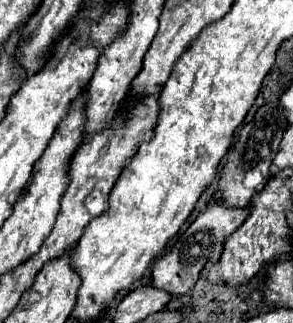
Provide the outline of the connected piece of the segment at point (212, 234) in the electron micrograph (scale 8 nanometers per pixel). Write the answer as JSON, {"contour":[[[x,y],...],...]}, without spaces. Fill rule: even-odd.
{"contour":[[[210,202],[208,208],[188,226],[188,230],[180,234],[180,238],[168,250],[168,254],[154,260],[154,264],[152,264],[152,286],[160,288],[160,290],[166,290],[172,296],[188,294],[194,288],[194,284],[198,282],[200,272],[208,264],[218,262],[218,258],[222,254],[224,238],[230,232],[234,232],[238,228],[238,224],[242,224],[246,220],[248,214],[250,212],[246,208],[242,208],[242,210],[226,210],[226,208],[218,206],[218,202]]]}

